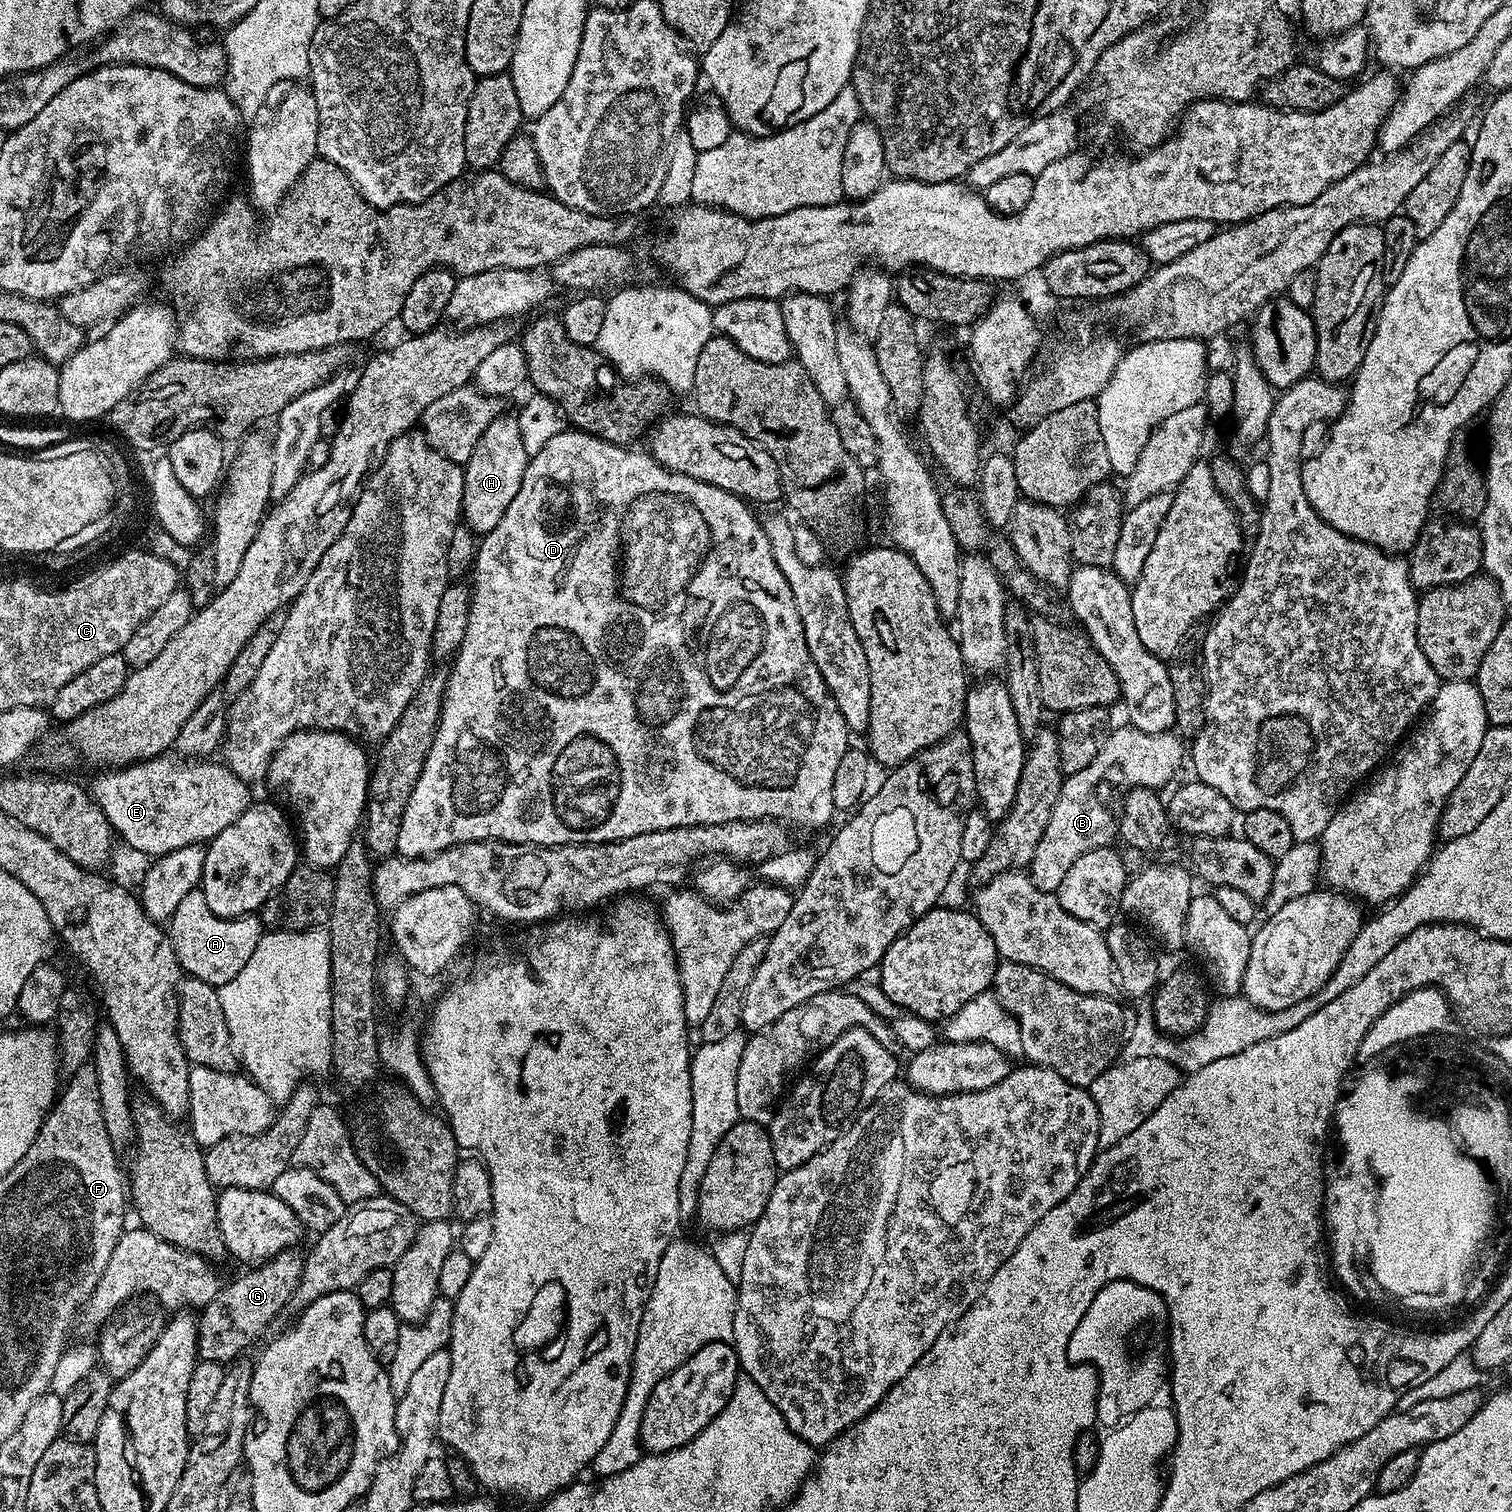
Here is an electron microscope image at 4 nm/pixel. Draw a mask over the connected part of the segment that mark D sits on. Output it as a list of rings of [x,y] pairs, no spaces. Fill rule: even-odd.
[[[565,430],[554,434],[554,438],[550,438],[550,442],[546,442],[546,446],[542,450],[538,450],[538,454],[530,457],[526,466],[526,474],[522,478],[522,486],[518,490],[518,494],[514,494],[514,502],[510,502],[506,514],[502,514],[502,522],[498,522],[498,526],[494,526],[494,530],[483,533],[476,550],[476,562],[472,565],[470,573],[470,587],[472,589],[470,623],[466,625],[466,638],[462,638],[462,646],[450,664],[448,685],[444,691],[444,701],[440,711],[440,721],[434,734],[434,742],[426,754],[426,762],[422,766],[422,774],[414,786],[414,794],[410,794],[410,802],[406,802],[406,810],[402,814],[402,830],[398,830],[398,846],[396,847],[396,852],[399,855],[410,859],[418,859],[432,856],[436,852],[453,847],[455,844],[472,843],[475,840],[502,840],[506,843],[514,844],[541,844],[547,848],[553,848],[556,844],[609,844],[615,840],[634,838],[638,834],[646,834],[654,830],[670,830],[671,828],[685,828],[686,826],[698,826],[699,824],[721,824],[722,822],[734,822],[735,820],[778,820],[787,822],[789,825],[801,824],[804,828],[820,828],[823,824],[831,822],[832,815],[837,815],[838,810],[834,806],[834,770],[838,770],[838,761],[842,759],[842,754],[848,752],[850,733],[846,722],[842,718],[842,713],[838,710],[838,705],[834,703],[834,698],[818,670],[818,666],[814,666],[814,662],[810,658],[810,650],[806,646],[806,638],[804,637],[802,618],[798,618],[798,606],[794,606],[794,594],[790,594],[790,582],[786,582],[782,570],[778,568],[778,562],[774,562],[774,554],[770,550],[770,542],[764,533],[763,523],[758,519],[758,516],[756,520],[755,514],[751,512],[753,509],[740,497],[722,490],[718,486],[698,482],[698,478],[690,478],[686,474],[672,472],[669,468],[662,467],[647,451],[632,451],[636,450],[622,444],[612,444],[608,440],[603,440],[601,436],[591,436],[590,433],[579,430]],[[748,610],[762,610],[766,614],[764,616],[766,626],[768,626],[766,648],[764,648],[760,660],[756,662],[756,666],[766,668],[766,672],[762,674],[762,676],[766,676],[766,680],[744,682],[742,694],[720,694],[716,702],[712,702],[712,700],[706,700],[706,702],[732,706],[732,704],[736,704],[732,700],[732,696],[744,696],[742,700],[738,700],[738,704],[740,702],[762,702],[762,704],[742,704],[744,724],[748,724],[754,732],[744,732],[744,736],[740,734],[740,738],[732,738],[732,748],[728,748],[724,752],[716,750],[716,756],[704,758],[704,750],[698,752],[698,730],[700,730],[698,720],[700,720],[700,708],[704,706],[702,692],[698,692],[698,690],[700,690],[702,684],[706,686],[706,676],[712,676],[710,664],[704,664],[704,660],[710,662],[714,658],[714,654],[716,654],[716,632],[724,630],[724,640],[726,640],[726,632],[732,632],[732,624],[736,624],[732,620],[724,620],[724,616],[730,614],[730,612],[744,612],[744,626],[746,626]],[[678,666],[682,666],[682,672],[692,678],[692,680],[686,682],[686,690],[690,694],[688,700],[686,700],[688,706],[686,706],[686,712],[680,712],[676,716],[676,720],[670,722],[668,728],[662,728],[658,732],[660,734],[658,736],[654,726],[650,730],[650,698],[668,698],[668,692],[666,692],[668,668],[678,668]]]

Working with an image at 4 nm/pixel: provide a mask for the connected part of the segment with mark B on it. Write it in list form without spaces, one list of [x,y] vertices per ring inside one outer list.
[[[1138,726],[1131,727],[1113,727],[1094,760],[1078,773],[1065,775],[1064,787],[1058,794],[1058,802],[1054,802],[1054,810],[1050,810],[1050,822],[1046,822],[1042,842],[1038,842],[1038,850],[1034,850],[1030,865],[1030,875],[1038,890],[1056,893],[1058,886],[1062,886],[1062,878],[1066,878],[1070,866],[1074,866],[1082,854],[1095,848],[1107,848],[1113,843],[1112,839],[1117,839],[1117,817],[1096,797],[1100,784],[1160,790],[1163,784],[1175,778],[1180,763],[1183,760],[1185,763],[1186,744],[1175,731],[1152,734],[1143,732]]]

